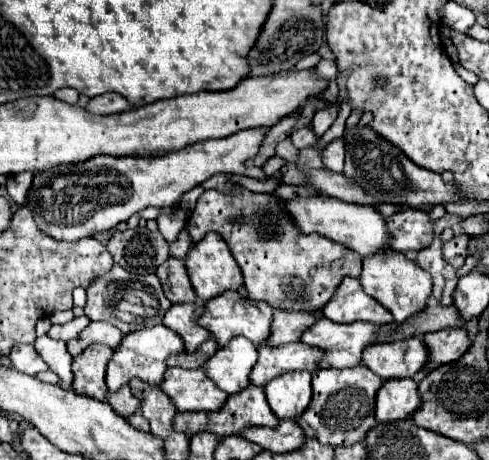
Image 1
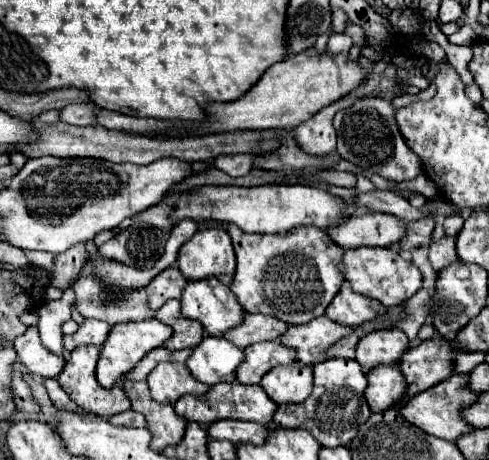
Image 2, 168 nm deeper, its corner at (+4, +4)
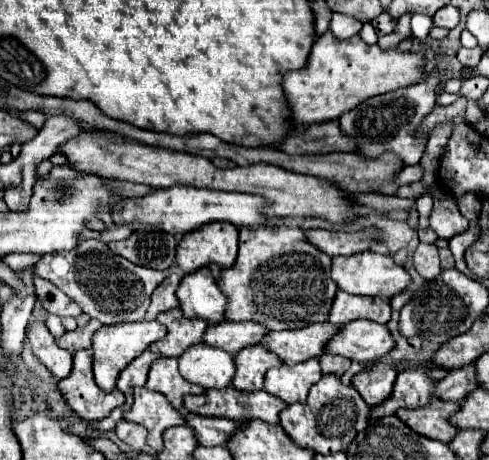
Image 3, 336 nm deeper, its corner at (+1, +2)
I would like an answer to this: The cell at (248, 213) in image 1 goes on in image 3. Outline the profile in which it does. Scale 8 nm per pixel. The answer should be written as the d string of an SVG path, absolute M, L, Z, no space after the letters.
M272 226L272 228L240 228L240 250L238 260L232 268L222 270L218 278L220 288L228 296L226 318L228 320L254 320L262 322L268 330L288 330L288 328L304 328L314 322L328 320L330 306L338 292L336 282L330 276L332 258L318 250L314 244L308 242L306 236L298 238L298 228L288 226Z

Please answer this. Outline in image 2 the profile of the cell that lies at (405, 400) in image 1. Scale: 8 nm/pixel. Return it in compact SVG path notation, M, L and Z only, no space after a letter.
M377 366L367 372L365 400L371 412L383 412L405 396L405 380L397 366Z

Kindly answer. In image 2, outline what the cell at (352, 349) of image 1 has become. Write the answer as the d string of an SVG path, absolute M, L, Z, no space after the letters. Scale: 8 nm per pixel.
M319 316L309 324L287 326L287 330L279 336L279 342L297 352L295 360L299 364L317 364L327 358L325 350L337 340L349 336L349 332L353 332L353 328L341 326L327 316Z

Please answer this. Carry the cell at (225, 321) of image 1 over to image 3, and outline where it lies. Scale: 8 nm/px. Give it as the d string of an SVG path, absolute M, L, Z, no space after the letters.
M210 268L186 274L176 290L176 296L186 318L202 318L208 324L220 324L226 316L228 298L216 284Z

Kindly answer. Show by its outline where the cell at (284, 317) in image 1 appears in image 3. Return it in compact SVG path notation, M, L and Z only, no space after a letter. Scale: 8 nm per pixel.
M220 322L220 326L208 326L204 334L204 344L228 350L230 354L240 352L246 346L260 344L270 330L260 326L260 322Z

